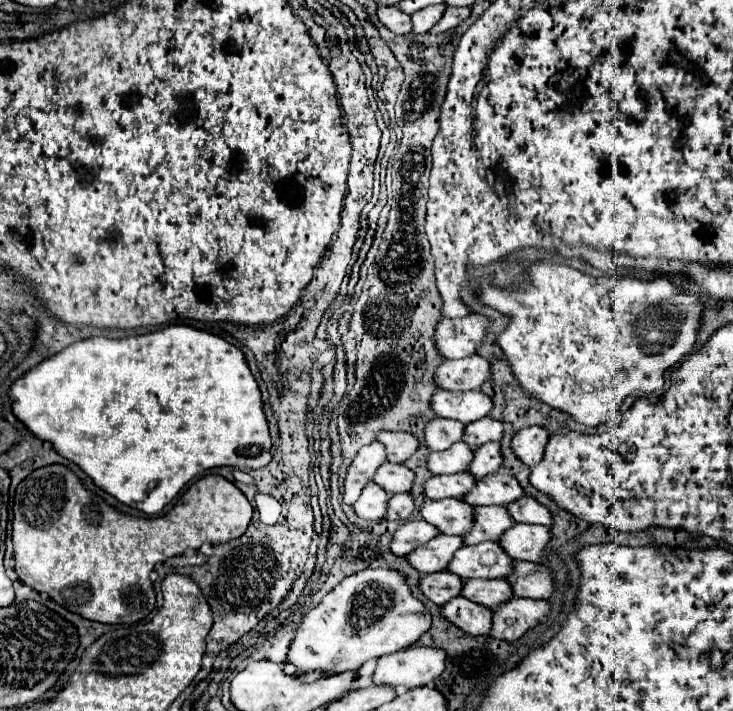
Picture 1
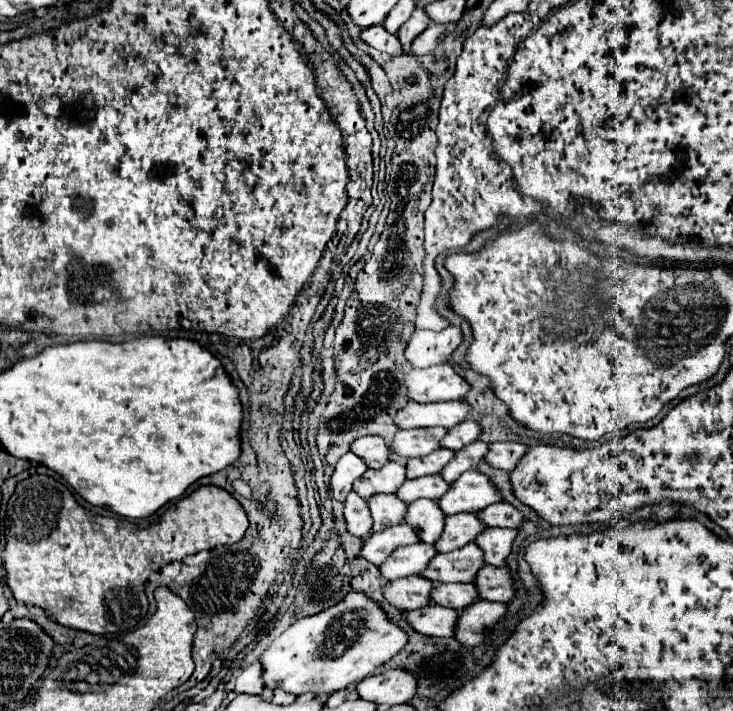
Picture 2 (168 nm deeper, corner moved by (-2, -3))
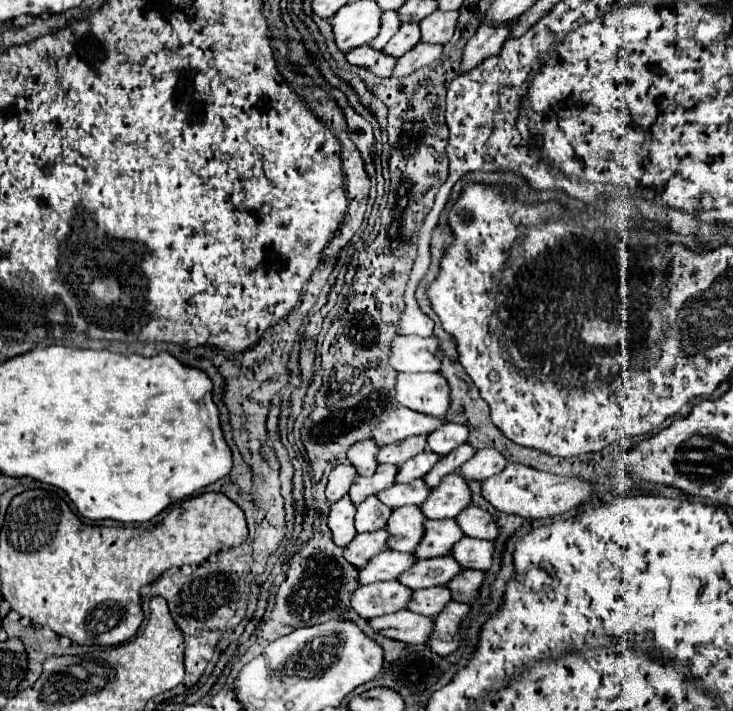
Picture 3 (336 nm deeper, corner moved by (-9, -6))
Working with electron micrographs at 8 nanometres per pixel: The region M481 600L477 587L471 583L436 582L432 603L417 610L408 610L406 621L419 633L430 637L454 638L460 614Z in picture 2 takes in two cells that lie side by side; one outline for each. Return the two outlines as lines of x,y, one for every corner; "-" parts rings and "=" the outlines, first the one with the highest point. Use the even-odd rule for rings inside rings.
436,582
432,602
443,607
455,609
462,614
467,607
481,600
477,587
471,583
449,583
441,584
=
430,603
427,607
408,610
406,621
419,633
430,637
454,638
460,614
455,609

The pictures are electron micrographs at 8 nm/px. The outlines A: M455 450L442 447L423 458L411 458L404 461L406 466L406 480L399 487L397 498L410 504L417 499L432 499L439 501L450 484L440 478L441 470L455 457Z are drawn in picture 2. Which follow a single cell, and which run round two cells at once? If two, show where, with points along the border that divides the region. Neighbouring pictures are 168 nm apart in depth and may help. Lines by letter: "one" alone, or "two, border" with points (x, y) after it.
A: two, border (439, 474), (426, 474), (406, 480)

